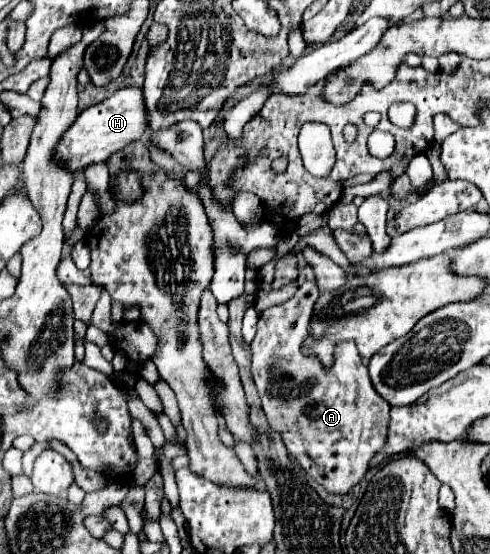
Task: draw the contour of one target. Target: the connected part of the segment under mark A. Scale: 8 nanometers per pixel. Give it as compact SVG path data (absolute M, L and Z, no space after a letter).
M306 280L298 292L284 304L264 310L258 318L256 338L252 340L252 378L258 386L262 398L262 410L268 418L272 430L276 430L288 454L320 484L324 490L336 496L348 494L356 484L360 484L370 470L372 456L384 448L388 440L388 412L390 404L372 388L368 376L368 366L356 350L354 340L344 340L336 346L336 356L330 368L324 368L316 356L304 356L302 346L308 340L308 322L312 322L312 306L318 300L318 286L312 280Z

